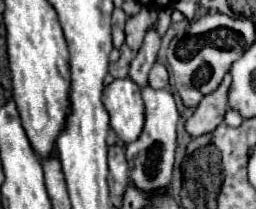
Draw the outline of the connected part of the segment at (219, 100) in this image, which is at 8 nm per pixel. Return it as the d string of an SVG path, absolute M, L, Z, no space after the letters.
M228 72L222 84L212 94L202 98L194 114L186 120L186 130L190 136L202 136L204 132L212 132L216 126L224 122L224 114L230 110L230 104L228 104L230 84L232 84L232 78Z

